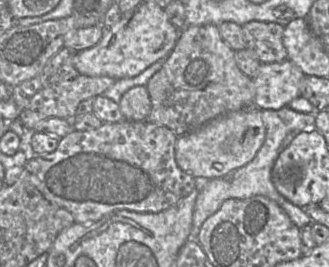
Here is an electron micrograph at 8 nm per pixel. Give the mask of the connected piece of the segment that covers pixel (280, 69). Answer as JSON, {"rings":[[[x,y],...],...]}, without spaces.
{"rings":[[[288,59],[280,63],[261,63],[255,77],[253,106],[278,110],[301,95],[303,72]]]}

